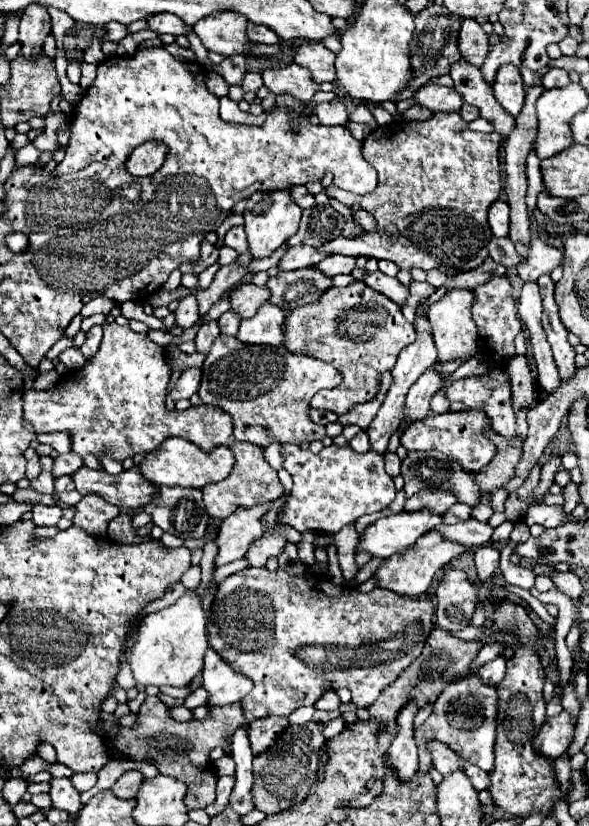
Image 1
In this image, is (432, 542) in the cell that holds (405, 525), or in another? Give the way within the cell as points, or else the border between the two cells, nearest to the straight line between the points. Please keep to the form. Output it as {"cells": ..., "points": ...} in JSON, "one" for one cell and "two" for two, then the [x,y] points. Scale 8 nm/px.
{"cells":"two","points":[[383,559],[391,558],[391,555],[398,554],[399,551],[414,546],[423,535],[434,530]]}

